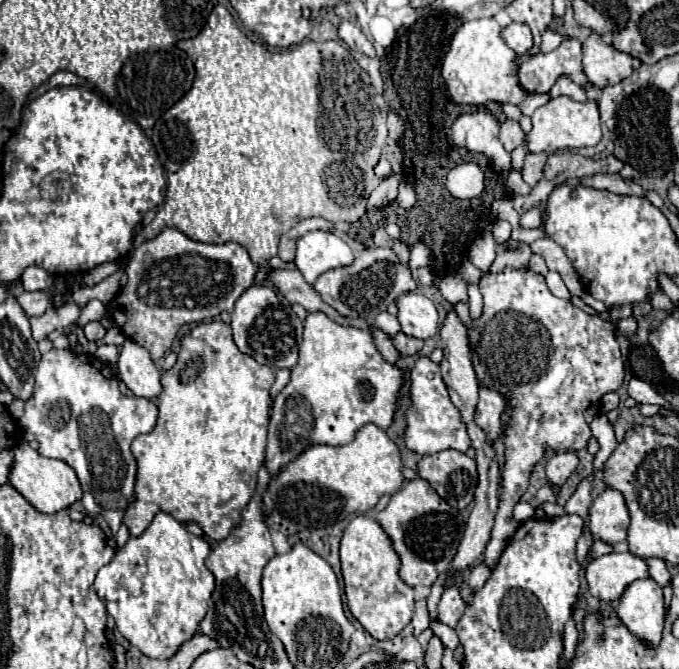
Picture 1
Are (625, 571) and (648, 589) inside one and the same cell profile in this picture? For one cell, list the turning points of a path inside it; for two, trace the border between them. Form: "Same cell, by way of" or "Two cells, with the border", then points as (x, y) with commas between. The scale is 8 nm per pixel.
Two cells, with the border (616, 604), (625, 592), (625, 589), (633, 581), (644, 579), (648, 576)

